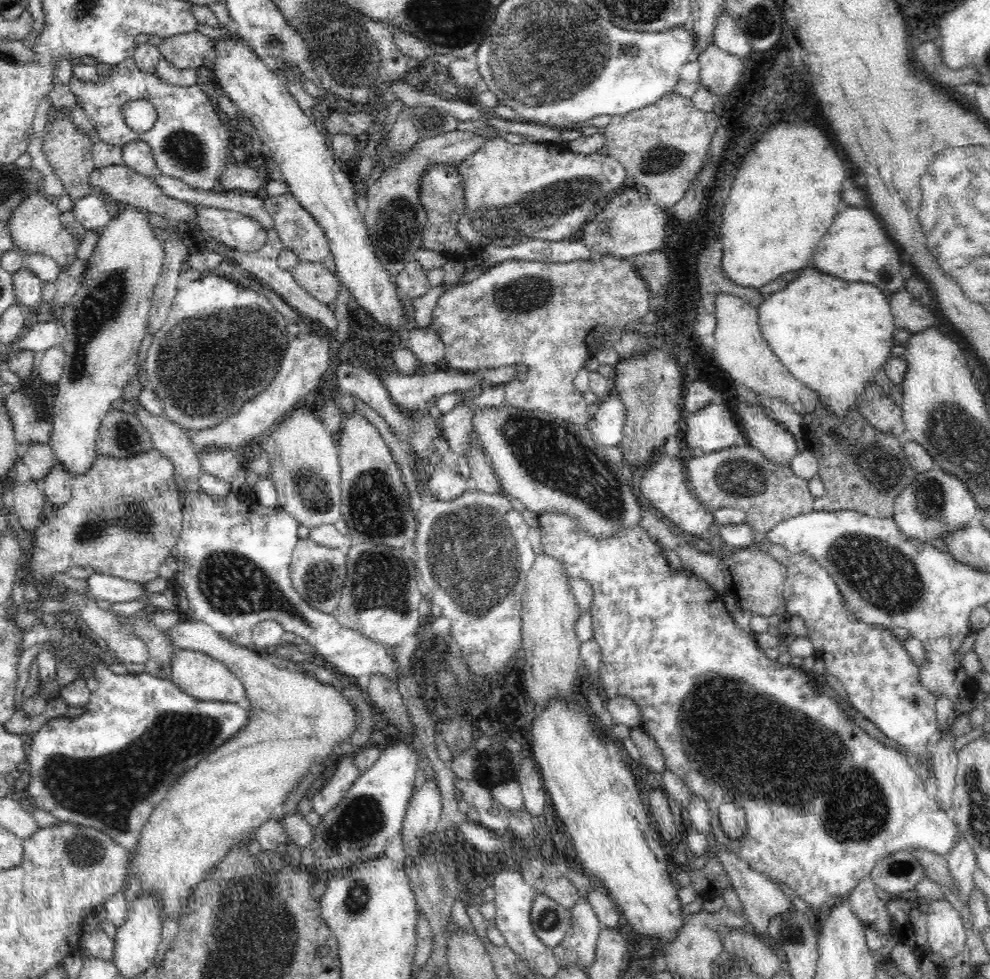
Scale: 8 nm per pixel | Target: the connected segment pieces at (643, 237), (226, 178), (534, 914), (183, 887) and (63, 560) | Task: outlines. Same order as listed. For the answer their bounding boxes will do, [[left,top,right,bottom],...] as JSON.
[[580,183,668,261],[219,162,267,193],[530,894,572,949],[134,618,357,922],[28,449,183,585]]

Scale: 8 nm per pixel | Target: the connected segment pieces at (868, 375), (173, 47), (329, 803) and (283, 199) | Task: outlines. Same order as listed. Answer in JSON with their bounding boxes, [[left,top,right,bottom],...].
[[757,265,896,417],[157,32,215,70],[310,753,361,815],[263,193,330,261]]

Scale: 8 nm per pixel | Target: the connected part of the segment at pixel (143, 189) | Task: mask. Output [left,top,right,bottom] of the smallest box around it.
[90,164,196,222]

